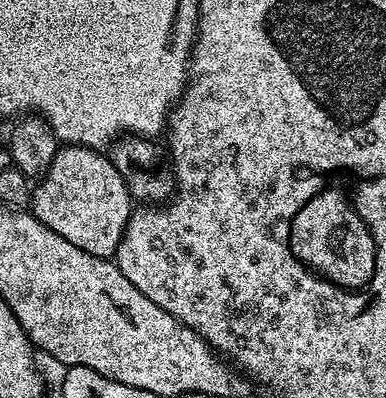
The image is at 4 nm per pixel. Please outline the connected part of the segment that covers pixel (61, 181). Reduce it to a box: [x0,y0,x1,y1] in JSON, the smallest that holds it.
[32,145,132,259]

